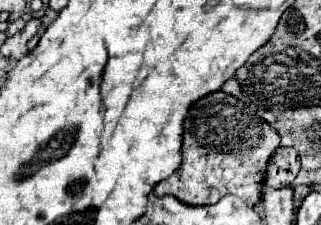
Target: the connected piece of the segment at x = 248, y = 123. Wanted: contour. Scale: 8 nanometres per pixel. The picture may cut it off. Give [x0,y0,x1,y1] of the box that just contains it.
[154,91,280,207]

